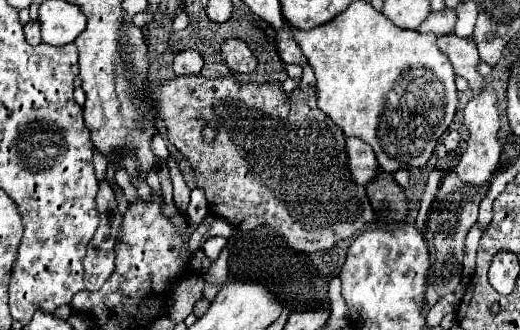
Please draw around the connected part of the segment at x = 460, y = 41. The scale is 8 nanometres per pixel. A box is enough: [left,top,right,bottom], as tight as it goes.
[437,34,483,92]

